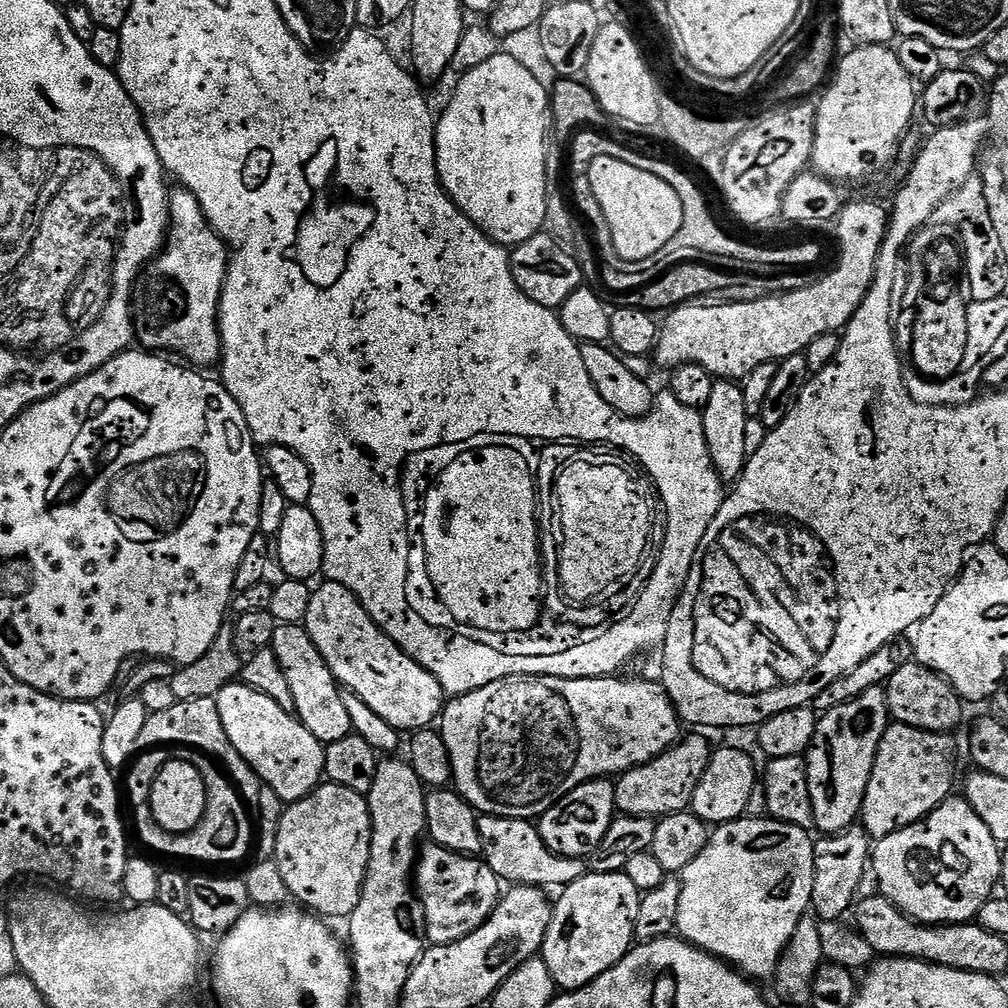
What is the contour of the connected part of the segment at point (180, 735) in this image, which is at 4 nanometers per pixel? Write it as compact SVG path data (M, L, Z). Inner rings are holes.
M213 698L177 700L174 706L170 706L170 710L151 713L138 742L144 750L156 748L159 744L185 744L188 748L200 748L196 750L219 761L223 771L235 781L241 793L247 794L251 788L261 787L260 777L244 761L242 754L234 750L230 738L226 738L226 726L222 726L222 714L218 714L218 706Z

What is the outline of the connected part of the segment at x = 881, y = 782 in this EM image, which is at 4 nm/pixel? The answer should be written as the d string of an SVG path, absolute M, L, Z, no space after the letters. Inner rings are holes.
M889 723L874 758L862 811L862 827L873 841L886 838L911 824L917 824L929 816L943 800L949 799L951 792L948 791L956 780L956 744L952 739L951 735L943 732L927 732L914 726Z

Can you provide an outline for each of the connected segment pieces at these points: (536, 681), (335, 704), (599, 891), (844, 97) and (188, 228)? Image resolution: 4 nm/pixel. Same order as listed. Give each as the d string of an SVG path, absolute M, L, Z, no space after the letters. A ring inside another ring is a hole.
M511 676L502 678L498 682L490 682L490 686L482 686L465 696L449 699L445 703L443 712L438 717L438 731L442 742L446 742L448 757L452 763L452 779L455 791L464 797L464 801L477 813L485 816L501 816L511 820L535 821L559 802L566 798L576 787L591 780L612 778L635 768L638 764L645 764L662 754L681 739L682 721L676 714L672 701L664 693L659 683L651 684L648 680L620 680L621 678L605 678L602 680L567 680L553 676Z
M277 624L271 650L282 666L282 674L286 674L290 694L294 694L294 706L296 707L294 715L297 720L302 722L302 726L306 726L306 730L310 730L310 734L314 734L314 738L318 738L318 742L325 746L353 735L350 714L342 702L341 685L338 683L336 675L330 670L330 666L326 666L326 658L322 658L318 646L314 646L307 628L303 624Z
M589 871L561 892L564 893L560 901L555 901L552 921L546 930L542 959L557 989L573 992L606 974L634 947L642 894L624 871Z
M865 44L853 49L849 56L839 57L830 80L830 87L823 93L824 101L816 104L816 133L810 164L820 175L833 182L864 180L867 176L882 171L895 158L904 131L911 126L912 115L915 112L917 115L918 112L917 85L912 76L906 74L899 55L891 47Z
M180 186L171 193L169 202L168 202L168 214L170 217L170 227L166 237L166 243L159 253L158 259L155 261L156 269L152 273L145 275L142 280L142 288L144 284L144 305L139 305L138 308L138 320L144 323L144 329L139 329L138 340L140 340L145 349L148 350L163 350L165 353L168 352L181 352L185 356L187 363L189 365L195 366L200 370L208 370L208 367L211 364L219 365L222 360L222 349L220 347L220 299L223 296L224 282L228 278L228 261L230 259L230 249L221 236L219 236L216 231L212 228L211 224L208 223L208 220L204 217L204 211L202 206L198 202L198 198L194 196L192 192L189 192L187 188Z

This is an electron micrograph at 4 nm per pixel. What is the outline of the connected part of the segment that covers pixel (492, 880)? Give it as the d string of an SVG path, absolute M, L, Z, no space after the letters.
M431 842L419 849L414 865L414 892L422 905L422 924L429 945L453 944L478 930L500 905L502 882L483 859L451 852Z

